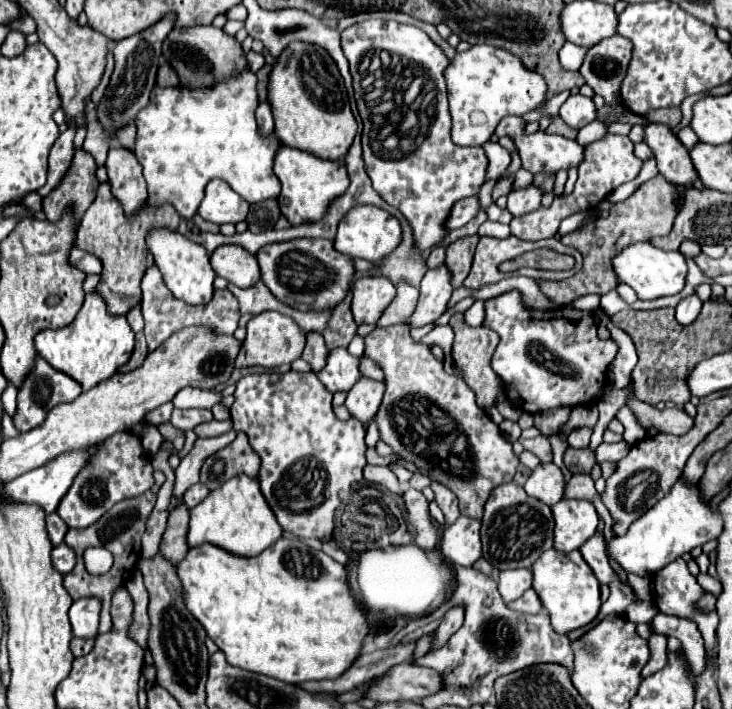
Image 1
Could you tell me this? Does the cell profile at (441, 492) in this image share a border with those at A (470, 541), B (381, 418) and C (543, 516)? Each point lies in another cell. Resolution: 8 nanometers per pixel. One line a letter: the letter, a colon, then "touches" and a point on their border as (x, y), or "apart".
A: touches (453, 522)
B: touches (451, 491)
C: apart

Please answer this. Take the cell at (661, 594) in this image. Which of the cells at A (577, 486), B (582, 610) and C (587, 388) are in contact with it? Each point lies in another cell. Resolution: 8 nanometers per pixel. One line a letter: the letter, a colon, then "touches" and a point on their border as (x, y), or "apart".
A: apart
B: apart
C: apart

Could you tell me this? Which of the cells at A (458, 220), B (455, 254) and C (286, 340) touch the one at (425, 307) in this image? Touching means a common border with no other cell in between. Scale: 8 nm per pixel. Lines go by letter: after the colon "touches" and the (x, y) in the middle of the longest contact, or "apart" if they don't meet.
A: apart
B: touches (449, 275)
C: apart

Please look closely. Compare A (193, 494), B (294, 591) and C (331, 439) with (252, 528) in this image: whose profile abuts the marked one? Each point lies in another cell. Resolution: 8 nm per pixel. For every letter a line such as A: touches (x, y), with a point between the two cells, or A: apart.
A: touches (201, 502)
B: touches (233, 553)
C: touches (270, 508)

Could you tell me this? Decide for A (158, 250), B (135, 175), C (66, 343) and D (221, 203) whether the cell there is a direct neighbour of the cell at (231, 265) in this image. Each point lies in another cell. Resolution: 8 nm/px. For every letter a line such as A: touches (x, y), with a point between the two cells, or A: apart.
A: touches (211, 266)
B: apart
C: apart
D: apart

